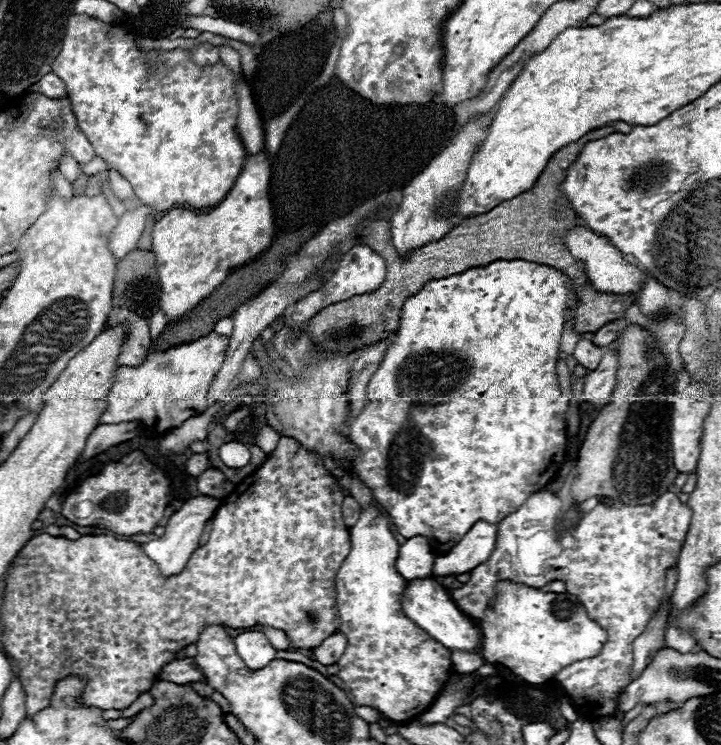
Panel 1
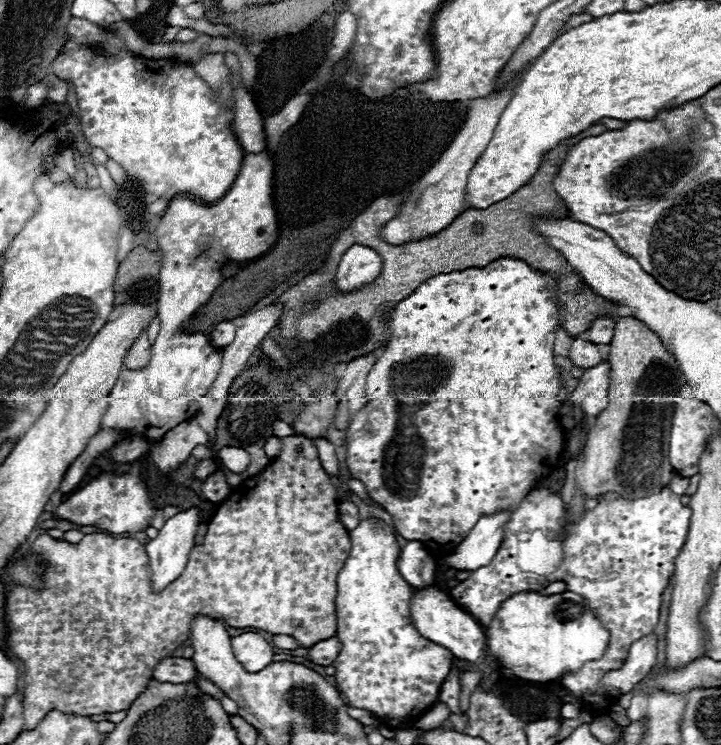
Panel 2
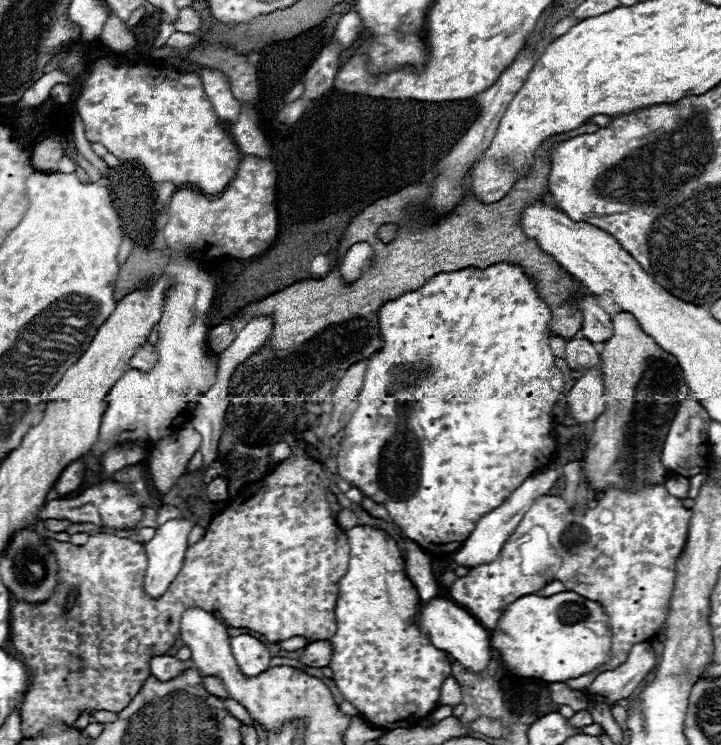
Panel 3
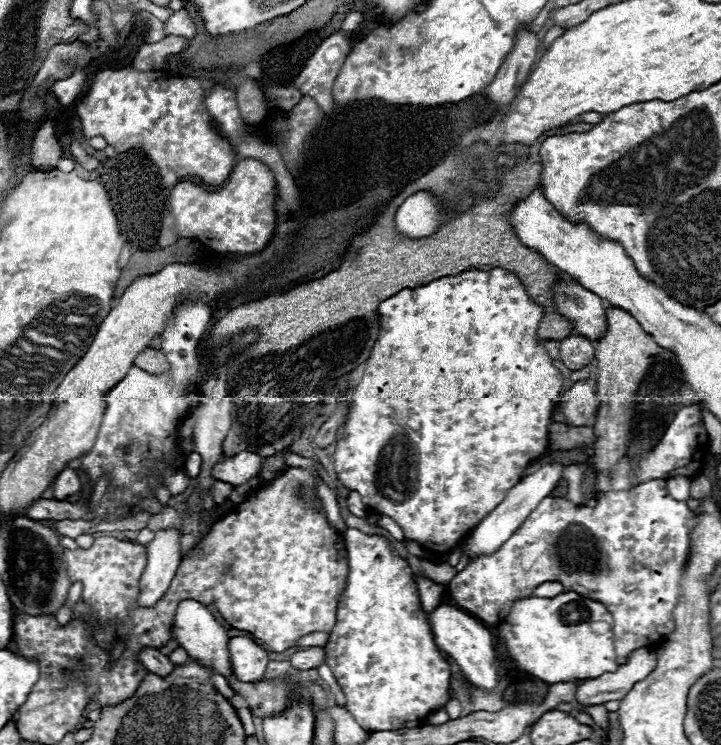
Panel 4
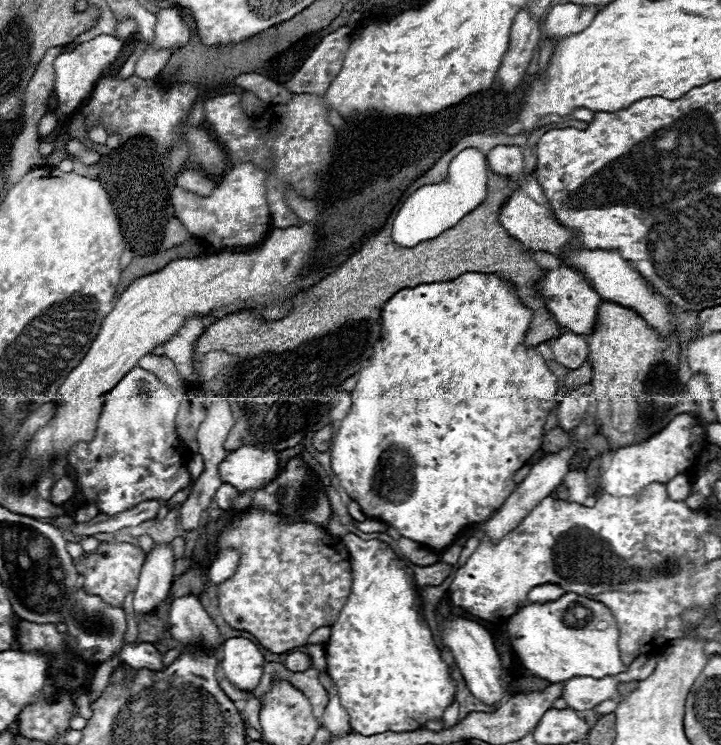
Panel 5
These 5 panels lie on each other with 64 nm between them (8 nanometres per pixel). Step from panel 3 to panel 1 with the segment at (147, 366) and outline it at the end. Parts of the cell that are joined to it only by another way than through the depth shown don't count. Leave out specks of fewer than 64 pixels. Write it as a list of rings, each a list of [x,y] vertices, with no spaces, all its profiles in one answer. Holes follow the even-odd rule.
[[[122,310],[114,320],[108,322],[108,326],[116,326],[118,322],[122,322],[126,318],[132,322],[132,332],[124,342],[124,348],[122,348],[122,352],[118,356],[118,364],[134,368],[134,366],[140,366],[142,362],[146,362],[146,356],[148,356],[148,350],[150,350],[152,342],[150,342],[148,322],[138,318],[138,316],[134,316],[128,310]]]

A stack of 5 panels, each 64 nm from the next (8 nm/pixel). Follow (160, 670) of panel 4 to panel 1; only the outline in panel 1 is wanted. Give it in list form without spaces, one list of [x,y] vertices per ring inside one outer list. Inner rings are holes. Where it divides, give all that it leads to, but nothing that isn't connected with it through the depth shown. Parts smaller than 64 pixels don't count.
[[[182,658],[182,660],[168,662],[168,664],[162,668],[160,680],[174,682],[174,684],[188,684],[188,682],[206,680],[206,678],[204,678],[204,674],[200,672],[200,668],[196,666],[194,658]]]

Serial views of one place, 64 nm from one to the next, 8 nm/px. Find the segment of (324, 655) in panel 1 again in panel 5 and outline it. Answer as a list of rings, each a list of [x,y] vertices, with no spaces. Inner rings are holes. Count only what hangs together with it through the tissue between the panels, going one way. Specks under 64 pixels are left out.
[[[292,652],[292,654],[286,656],[284,666],[286,666],[290,672],[304,672],[304,670],[308,670],[308,666],[310,666],[310,658],[308,658],[306,654],[302,654],[302,652]]]

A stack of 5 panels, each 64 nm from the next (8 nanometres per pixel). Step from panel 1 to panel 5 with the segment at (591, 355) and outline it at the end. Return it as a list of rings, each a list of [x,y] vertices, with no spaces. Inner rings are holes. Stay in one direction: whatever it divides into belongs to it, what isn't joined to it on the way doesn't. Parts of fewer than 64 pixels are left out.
[[[562,328],[560,336],[548,340],[548,344],[554,354],[554,360],[564,368],[574,370],[588,358],[588,344],[586,344],[584,336],[572,334],[570,330]]]

